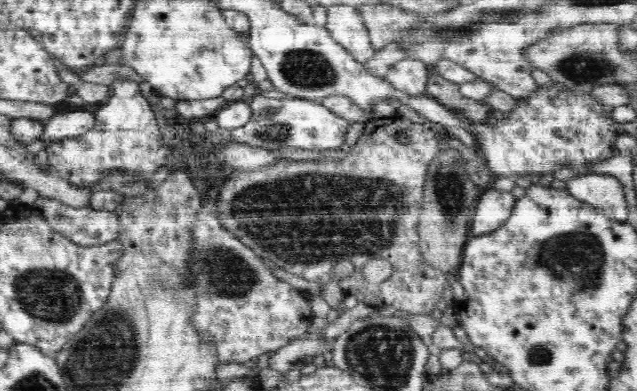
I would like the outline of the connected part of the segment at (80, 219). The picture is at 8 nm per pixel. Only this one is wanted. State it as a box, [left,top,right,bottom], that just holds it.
[33,196,120,246]

